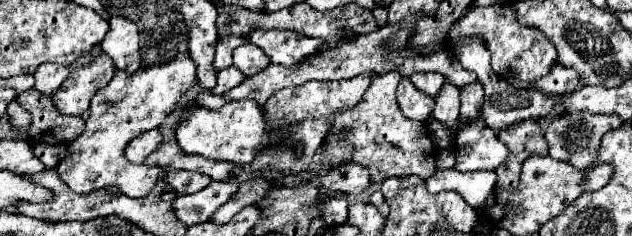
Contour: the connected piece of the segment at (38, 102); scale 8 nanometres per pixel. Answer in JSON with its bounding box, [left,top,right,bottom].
[18,88,84,144]

